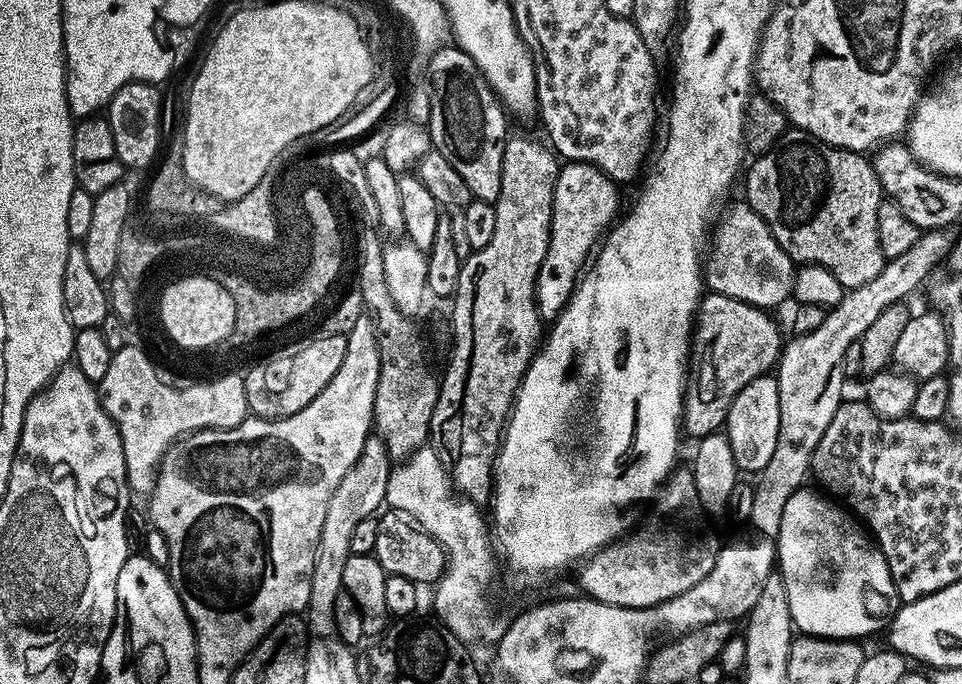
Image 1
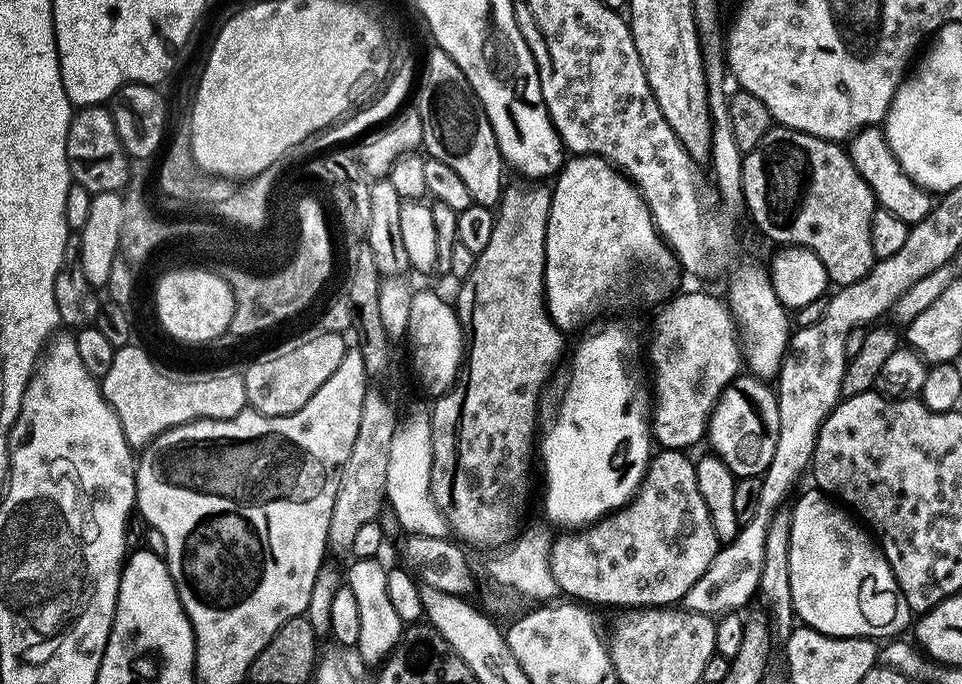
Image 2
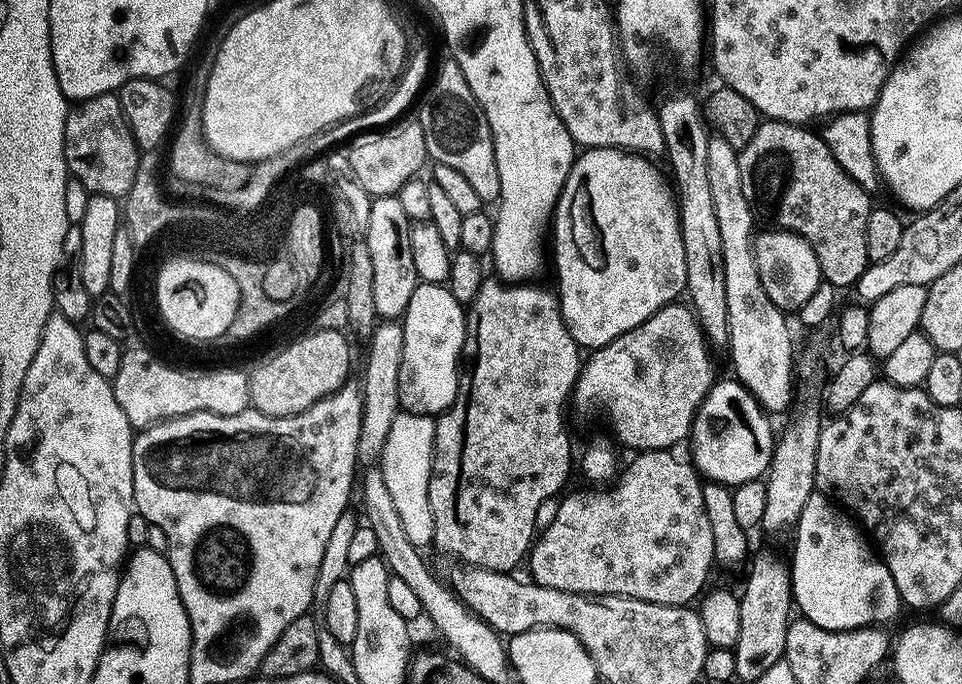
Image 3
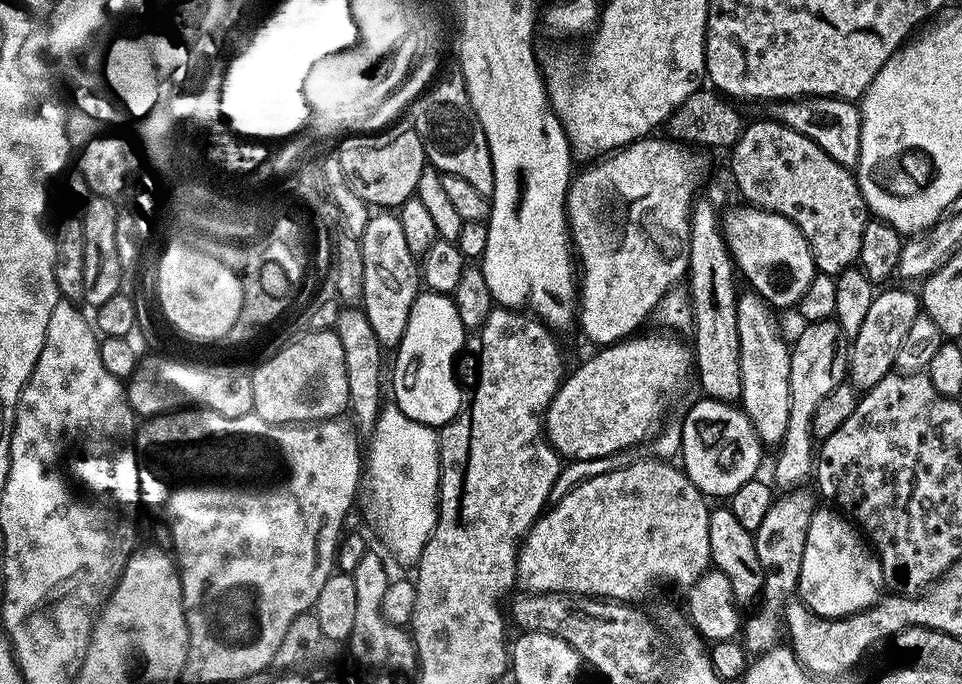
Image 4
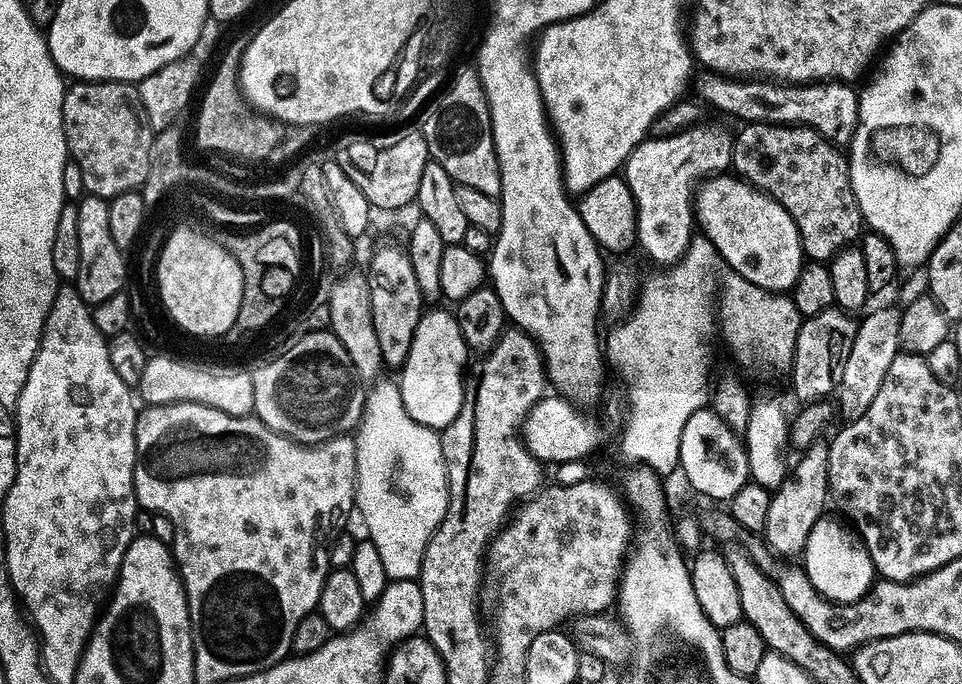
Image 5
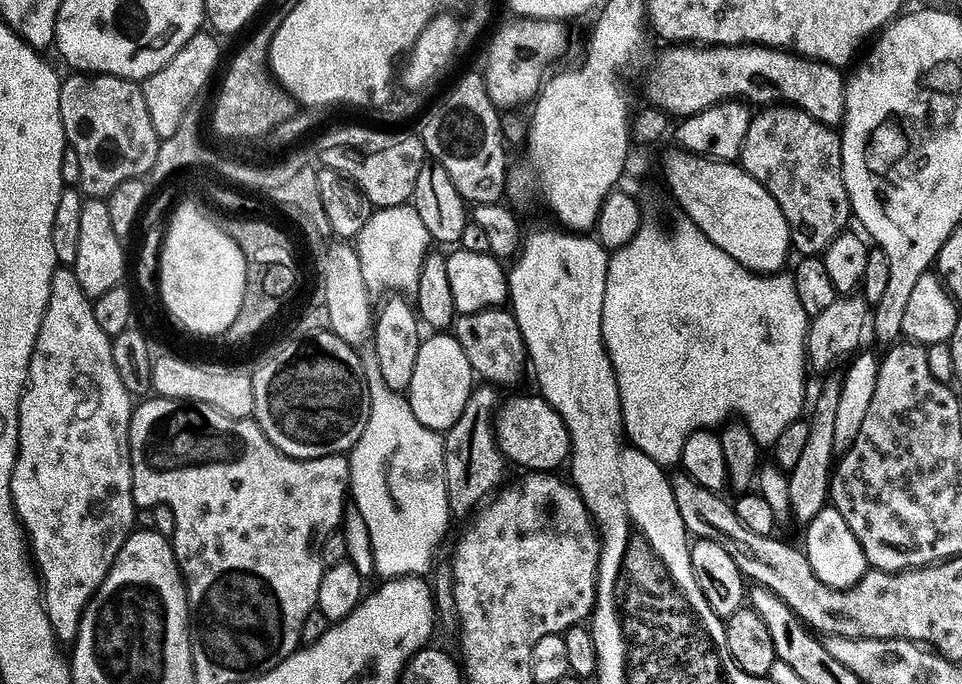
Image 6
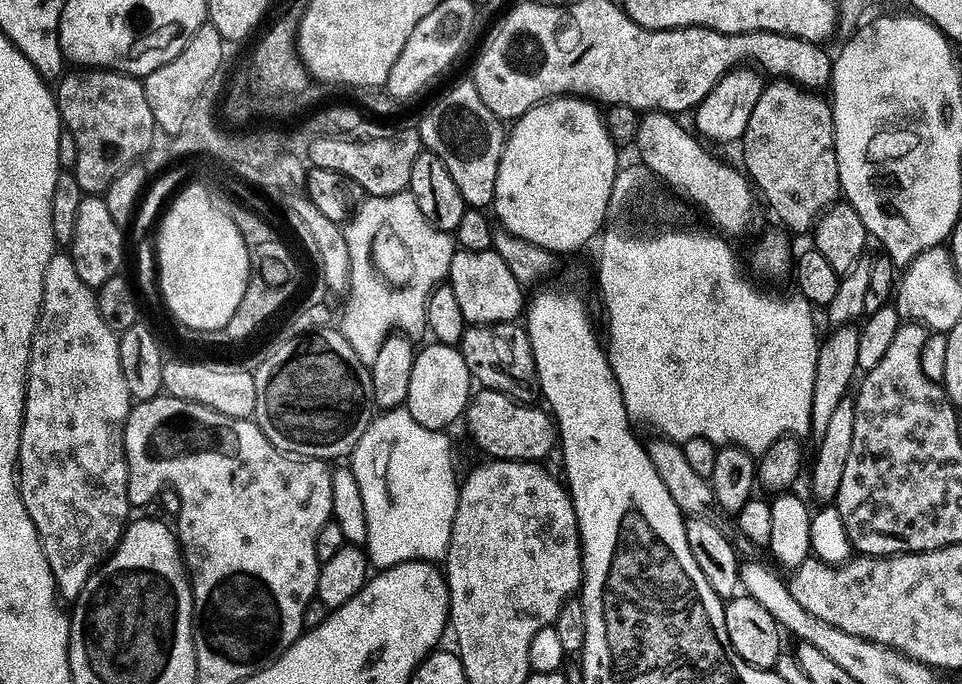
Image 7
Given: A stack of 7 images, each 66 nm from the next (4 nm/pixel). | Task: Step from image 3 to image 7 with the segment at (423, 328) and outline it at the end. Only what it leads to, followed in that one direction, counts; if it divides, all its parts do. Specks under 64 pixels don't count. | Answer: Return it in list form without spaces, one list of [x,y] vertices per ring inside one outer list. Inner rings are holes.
[[[433,345],[417,353],[406,407],[414,420],[424,429],[441,432],[465,415],[472,396],[470,388],[474,386],[474,379],[457,347]]]

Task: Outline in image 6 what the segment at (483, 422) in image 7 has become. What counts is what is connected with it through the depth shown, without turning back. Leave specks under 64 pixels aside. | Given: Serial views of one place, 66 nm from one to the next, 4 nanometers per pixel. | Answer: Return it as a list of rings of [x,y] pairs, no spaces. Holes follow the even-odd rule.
[[[516,396],[499,405],[494,417],[496,441],[505,461],[521,464],[524,470],[555,473],[569,463],[572,454],[572,439],[562,417],[552,409],[544,397]]]

